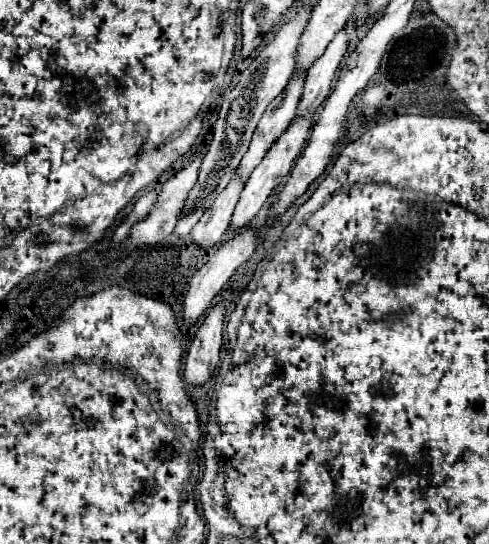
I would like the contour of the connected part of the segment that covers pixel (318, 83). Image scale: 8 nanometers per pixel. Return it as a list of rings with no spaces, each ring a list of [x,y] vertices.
[[[340,30],[326,48],[324,56],[316,60],[316,64],[308,70],[296,116],[306,116],[308,112],[316,112],[322,106],[322,102],[328,98],[336,70],[346,54],[346,44],[348,44],[346,30]]]

